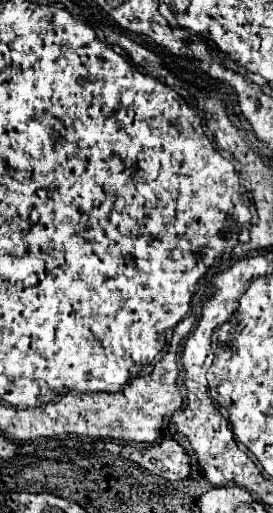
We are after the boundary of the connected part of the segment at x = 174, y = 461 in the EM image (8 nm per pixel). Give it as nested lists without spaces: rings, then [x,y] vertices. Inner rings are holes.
[[[166,438],[162,442],[142,448],[138,465],[146,470],[150,468],[148,472],[156,472],[158,476],[168,480],[184,480],[192,470],[190,454],[174,438]]]

